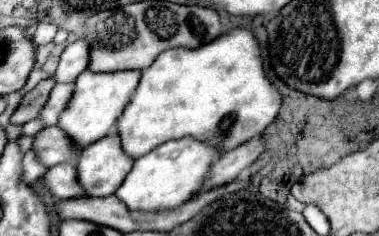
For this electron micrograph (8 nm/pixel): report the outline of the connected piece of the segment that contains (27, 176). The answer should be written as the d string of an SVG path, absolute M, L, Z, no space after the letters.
M28 150L28 152L24 154L24 158L22 158L22 180L30 186L30 184L34 184L44 172L46 172L46 168L44 168L42 164L38 164L34 152Z

